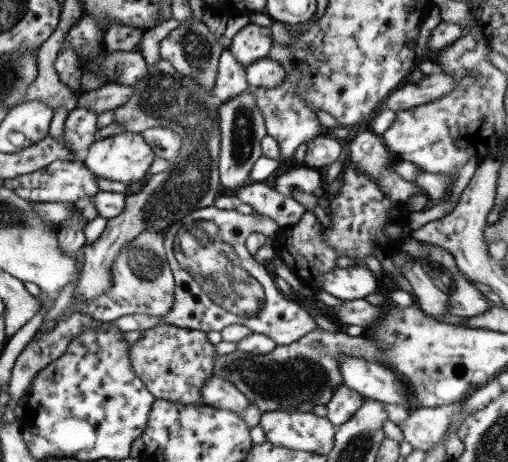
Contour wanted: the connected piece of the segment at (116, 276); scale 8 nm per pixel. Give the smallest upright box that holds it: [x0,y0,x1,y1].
[77,231,175,322]

